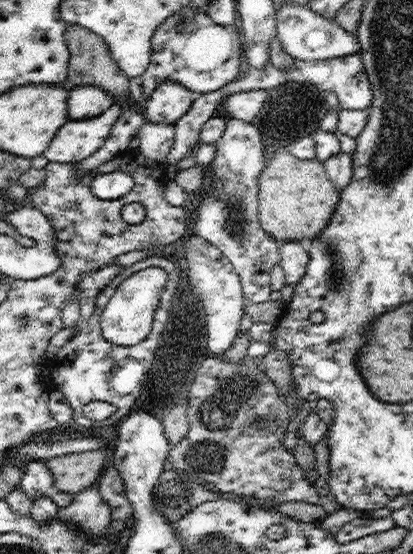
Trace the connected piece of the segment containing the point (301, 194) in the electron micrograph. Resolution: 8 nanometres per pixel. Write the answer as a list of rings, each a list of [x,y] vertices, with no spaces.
[[[279,148],[269,155],[266,168],[258,179],[258,221],[260,227],[278,242],[299,240],[308,243],[327,227],[340,192],[327,177],[324,162],[297,159],[289,149]]]

